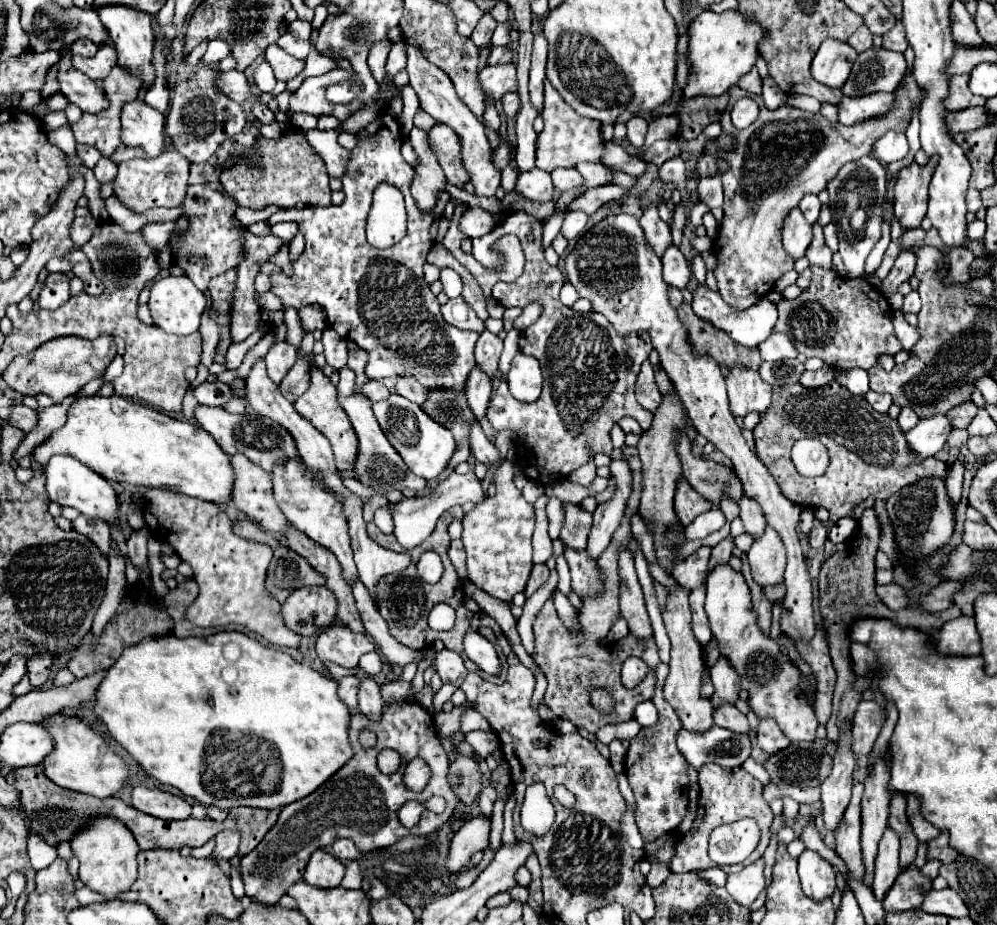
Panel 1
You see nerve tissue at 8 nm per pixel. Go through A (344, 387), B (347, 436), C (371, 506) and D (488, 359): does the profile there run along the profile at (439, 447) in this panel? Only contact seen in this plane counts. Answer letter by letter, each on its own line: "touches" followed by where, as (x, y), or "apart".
A: touches (393, 447)
B: apart
C: apart
D: apart

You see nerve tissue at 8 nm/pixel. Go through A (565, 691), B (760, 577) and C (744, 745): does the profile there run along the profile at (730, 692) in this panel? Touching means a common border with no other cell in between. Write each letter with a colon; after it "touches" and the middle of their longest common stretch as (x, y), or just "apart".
A: apart
B: apart
C: apart

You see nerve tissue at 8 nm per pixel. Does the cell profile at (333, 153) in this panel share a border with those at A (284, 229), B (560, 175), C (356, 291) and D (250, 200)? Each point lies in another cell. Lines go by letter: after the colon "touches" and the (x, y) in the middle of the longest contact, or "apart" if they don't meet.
A: apart
B: apart
C: touches (345, 164)
D: touches (315, 151)

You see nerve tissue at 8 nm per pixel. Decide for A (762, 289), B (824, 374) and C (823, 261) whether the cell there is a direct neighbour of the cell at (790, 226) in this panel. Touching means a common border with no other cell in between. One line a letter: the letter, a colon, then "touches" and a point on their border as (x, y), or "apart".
A: touches (781, 236)
B: apart
C: touches (810, 241)

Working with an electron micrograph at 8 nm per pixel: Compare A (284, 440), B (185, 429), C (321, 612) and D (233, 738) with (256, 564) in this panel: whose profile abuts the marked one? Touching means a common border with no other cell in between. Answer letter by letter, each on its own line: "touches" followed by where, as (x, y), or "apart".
A: apart
B: touches (183, 493)
C: touches (285, 622)
D: touches (261, 639)

